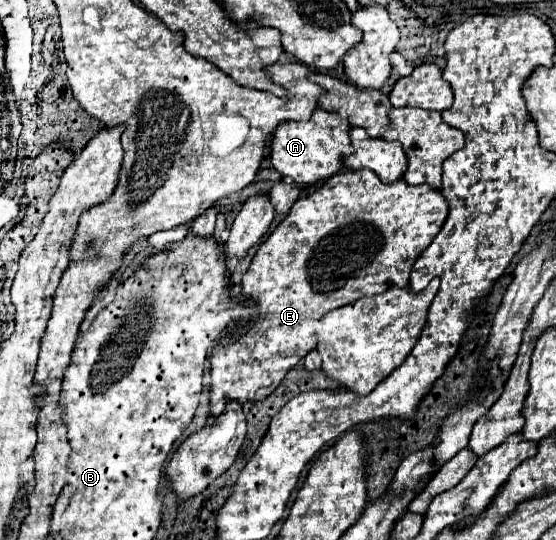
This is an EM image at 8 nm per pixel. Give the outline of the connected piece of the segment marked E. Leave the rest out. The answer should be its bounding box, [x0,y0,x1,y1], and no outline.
[210,169,448,415]

